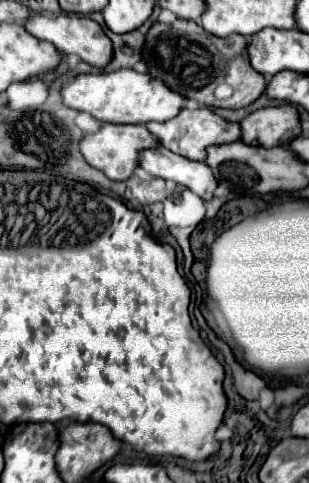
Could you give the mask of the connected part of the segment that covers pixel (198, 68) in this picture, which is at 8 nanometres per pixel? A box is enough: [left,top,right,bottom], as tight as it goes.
[141,19,267,109]

